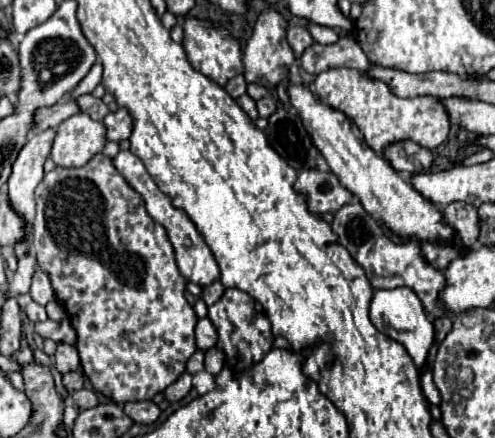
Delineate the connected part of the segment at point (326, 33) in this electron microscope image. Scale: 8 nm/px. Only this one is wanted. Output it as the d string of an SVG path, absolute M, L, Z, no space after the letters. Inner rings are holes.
M308 23L306 25L308 33L312 35L312 39L316 43L322 43L322 45L328 45L328 43L336 43L338 41L338 33L330 27L322 27L322 25L316 25L316 23Z

